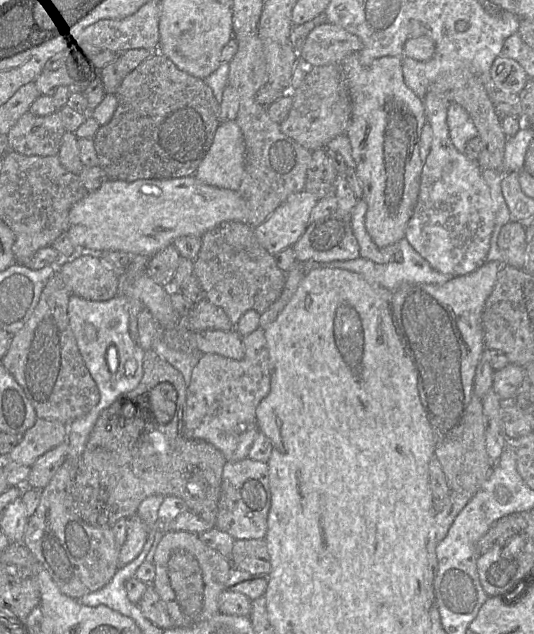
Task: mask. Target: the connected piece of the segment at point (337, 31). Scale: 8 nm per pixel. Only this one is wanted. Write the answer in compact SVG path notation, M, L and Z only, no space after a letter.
M324 23L308 35L299 57L312 66L320 67L340 64L348 55L362 49L363 43L359 37L338 25Z

